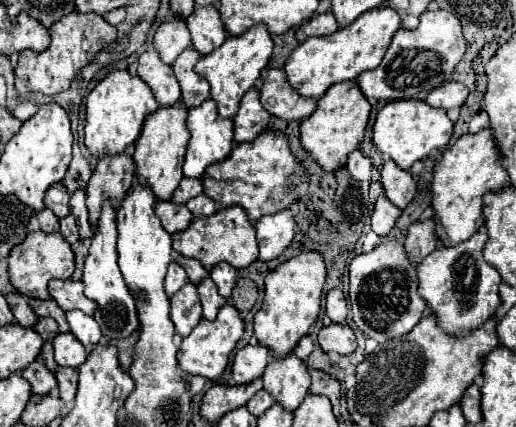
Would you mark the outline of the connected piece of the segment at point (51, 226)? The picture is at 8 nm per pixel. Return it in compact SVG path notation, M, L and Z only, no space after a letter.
M45 208L43 214L37 214L37 220L39 220L43 232L49 232L49 234L59 232L59 218L49 208Z

